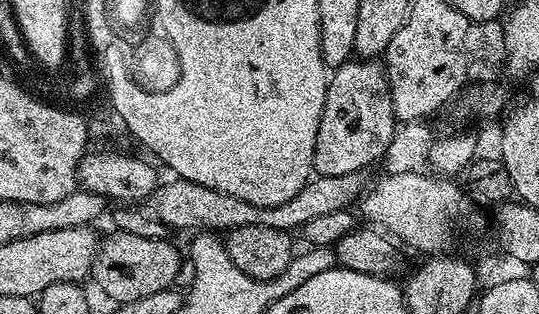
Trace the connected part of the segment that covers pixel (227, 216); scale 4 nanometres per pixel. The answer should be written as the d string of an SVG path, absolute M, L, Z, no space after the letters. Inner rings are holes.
M362 174L342 175L341 177L325 177L324 175L315 175L308 179L307 183L297 193L297 197L289 197L281 205L269 205L268 207L258 207L249 205L249 201L241 201L241 197L233 197L229 193L221 193L217 189L209 189L200 183L194 183L188 179L171 177L171 180L160 182L155 188L155 192L145 200L146 206L151 206L151 211L160 224L168 223L171 227L195 227L191 229L202 229L207 233L223 233L232 227L244 227L245 225L265 225L269 229L281 229L288 233L298 232L305 225L305 221L313 221L317 217L322 217L325 213L337 213L346 211L352 206L351 202L358 200L364 194L365 183L363 187Z

